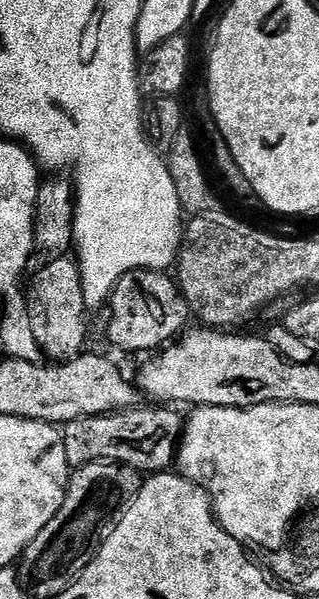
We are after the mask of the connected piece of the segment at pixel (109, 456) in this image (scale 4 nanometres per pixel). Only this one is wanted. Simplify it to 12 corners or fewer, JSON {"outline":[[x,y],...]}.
{"outline":[[134,408],[63,426],[70,467],[174,465],[183,418]]}

